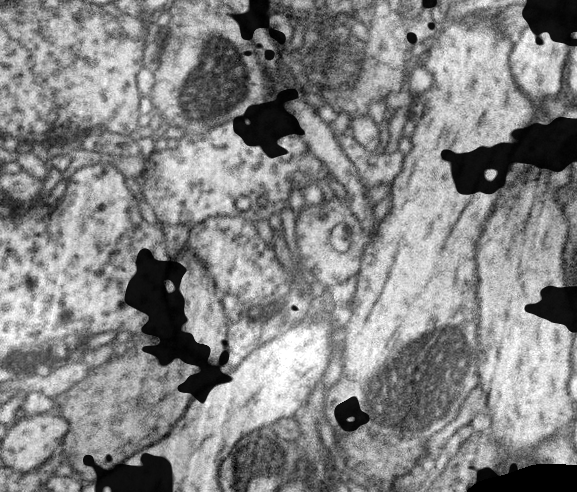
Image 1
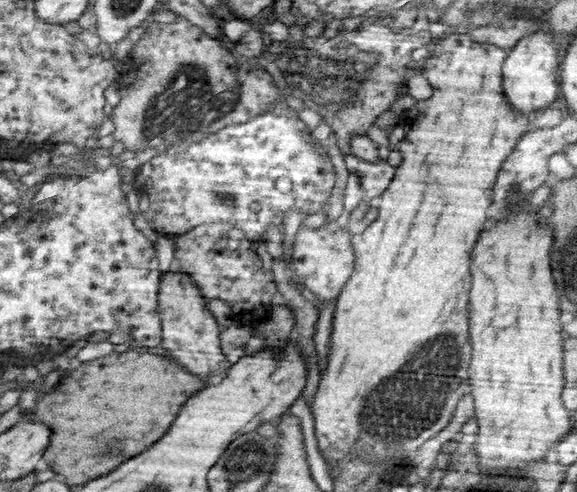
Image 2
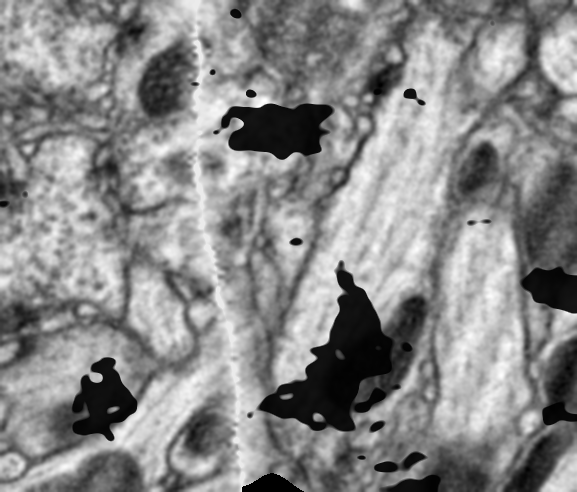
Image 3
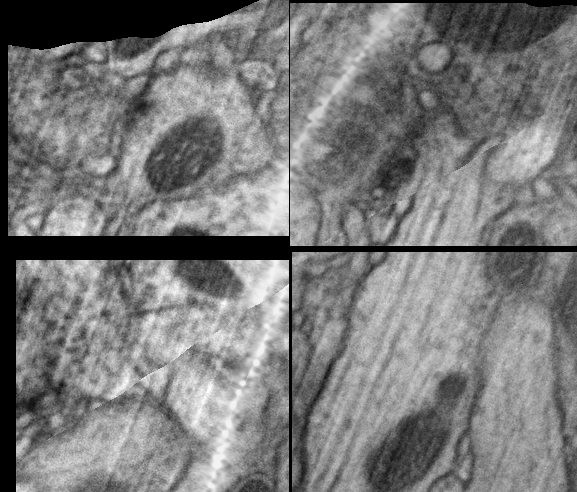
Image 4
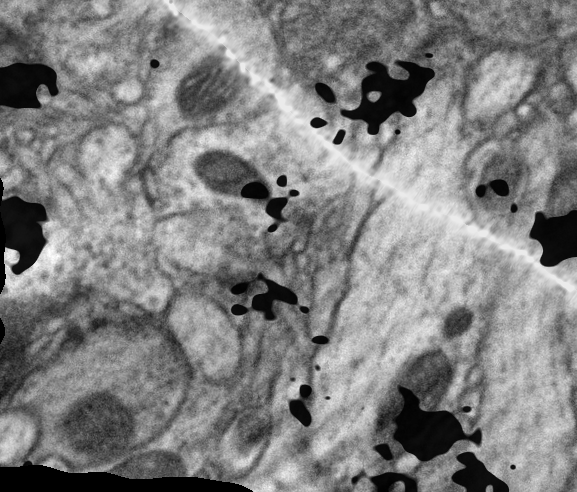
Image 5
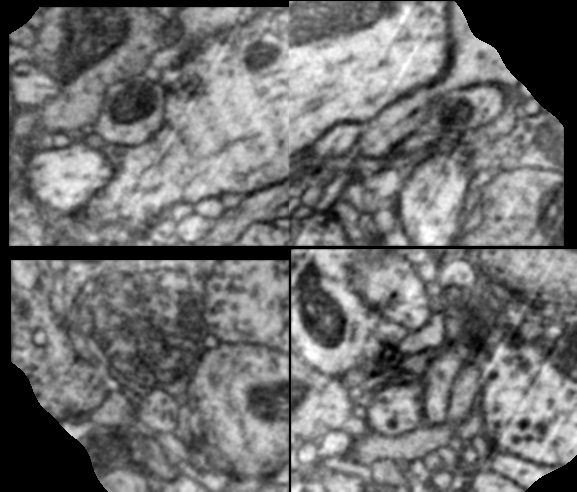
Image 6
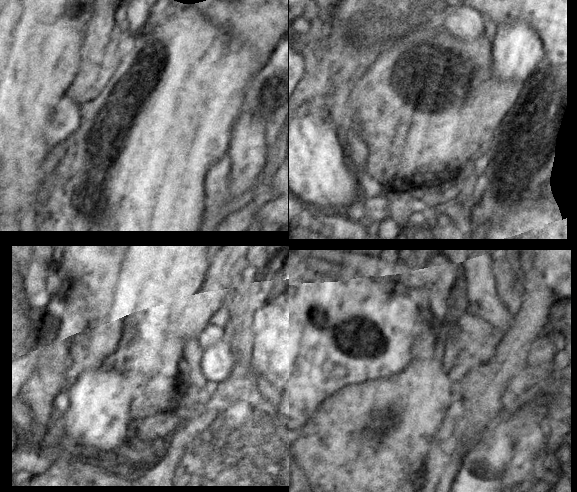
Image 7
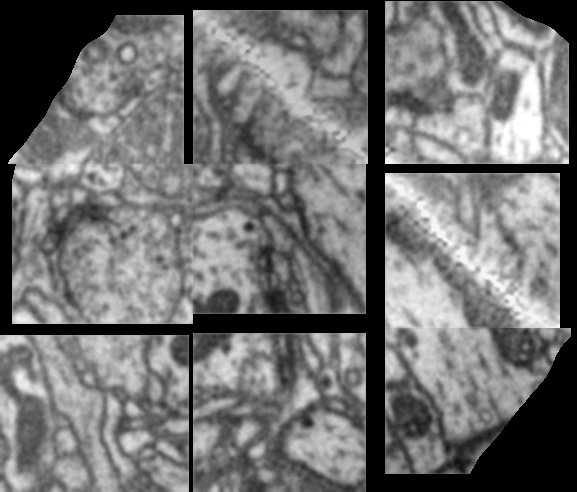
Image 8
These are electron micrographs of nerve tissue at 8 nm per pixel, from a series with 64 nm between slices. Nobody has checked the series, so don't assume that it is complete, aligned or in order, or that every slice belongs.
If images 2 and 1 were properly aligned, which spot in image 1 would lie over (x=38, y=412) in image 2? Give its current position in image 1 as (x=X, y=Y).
(x=49, y=407)

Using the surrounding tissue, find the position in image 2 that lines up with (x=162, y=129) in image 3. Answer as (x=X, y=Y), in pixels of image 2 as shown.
(x=189, y=154)

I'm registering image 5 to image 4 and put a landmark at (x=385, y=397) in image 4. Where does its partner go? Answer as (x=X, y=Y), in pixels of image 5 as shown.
(x=391, y=336)

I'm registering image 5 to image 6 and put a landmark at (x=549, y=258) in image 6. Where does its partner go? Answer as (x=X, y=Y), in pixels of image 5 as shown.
(x=99, y=370)

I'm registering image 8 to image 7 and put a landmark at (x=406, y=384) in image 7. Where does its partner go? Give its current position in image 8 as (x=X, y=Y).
(x=131, y=350)

